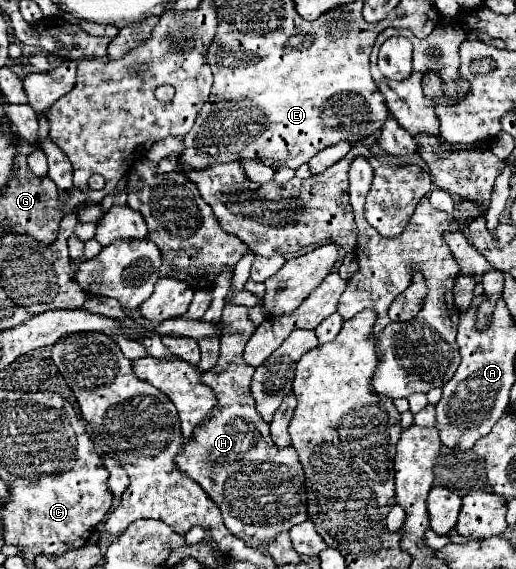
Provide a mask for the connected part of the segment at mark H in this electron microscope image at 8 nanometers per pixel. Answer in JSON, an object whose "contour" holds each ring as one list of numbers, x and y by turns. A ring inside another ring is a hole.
{"contour":[[233,302,225,304,221,322,227,340,221,340,217,366,203,374,203,382,211,386,217,396,217,406,213,414,193,430,193,438,187,440,175,456,175,466,197,482,221,508,231,534,245,542,265,542,307,520,305,478,297,450,293,446,275,446,269,424,255,410,255,400,251,398,255,368,243,362,243,348,257,326,251,322,247,308]]}

